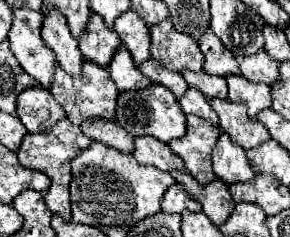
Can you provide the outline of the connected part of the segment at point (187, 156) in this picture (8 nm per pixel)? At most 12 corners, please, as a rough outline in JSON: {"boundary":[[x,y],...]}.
{"boundary":[[187,116],[187,134],[169,146],[199,182],[215,180],[211,150],[219,128]]}

